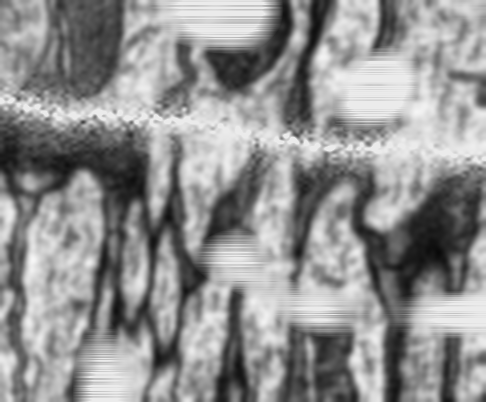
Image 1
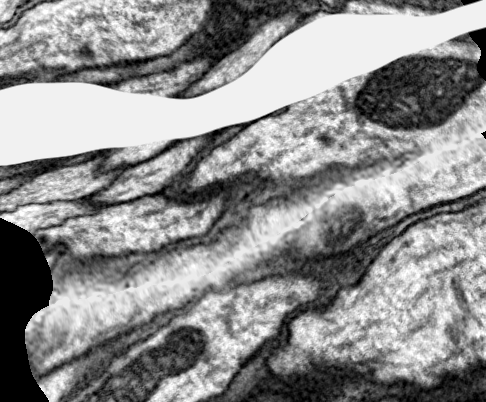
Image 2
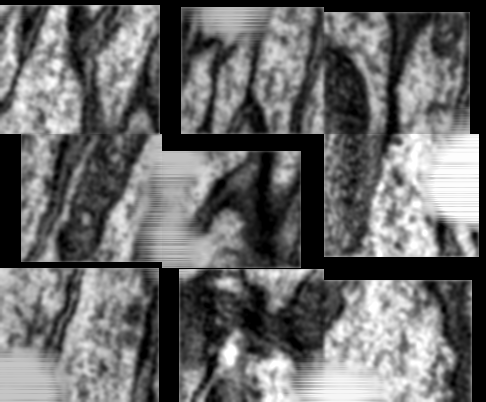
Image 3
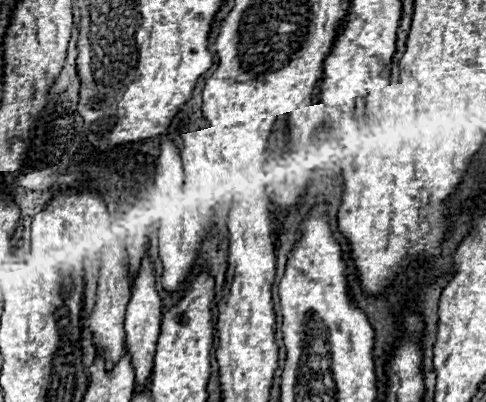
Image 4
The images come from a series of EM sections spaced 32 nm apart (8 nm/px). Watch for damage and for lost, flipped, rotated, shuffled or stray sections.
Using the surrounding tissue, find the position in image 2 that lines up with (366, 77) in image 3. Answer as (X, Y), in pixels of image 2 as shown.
(391, 132)

